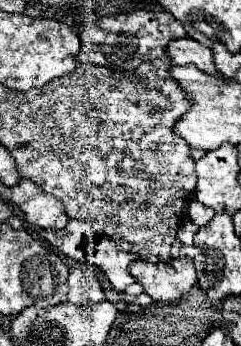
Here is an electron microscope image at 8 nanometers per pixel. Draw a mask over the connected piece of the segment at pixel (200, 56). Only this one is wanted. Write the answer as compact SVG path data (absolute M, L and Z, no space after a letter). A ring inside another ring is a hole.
M191 37L185 39L173 39L169 43L169 47L165 49L165 53L169 55L169 59L173 61L173 65L185 65L185 63L193 63L197 65L201 71L217 75L215 65L213 65L213 53L209 47L201 45L199 41L193 41Z

